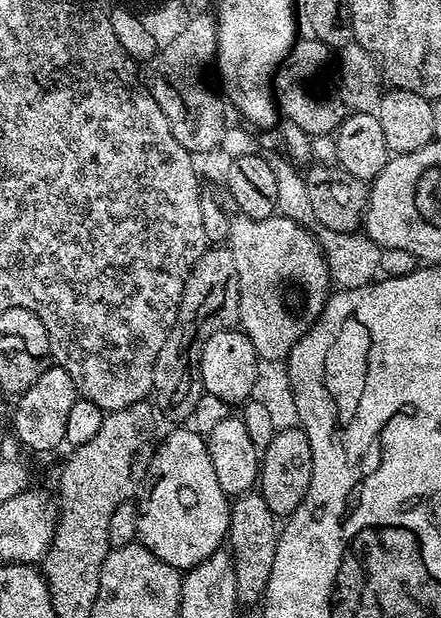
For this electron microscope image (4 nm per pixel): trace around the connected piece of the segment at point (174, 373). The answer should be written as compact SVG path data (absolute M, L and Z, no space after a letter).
M227 247L206 248L205 254L189 272L175 327L167 335L167 343L159 347L159 359L155 359L151 397L160 416L162 413L167 420L177 421L173 423L185 423L192 418L195 403L199 403L203 392L203 347L211 335L234 328L240 320L239 271L235 271L235 255Z

